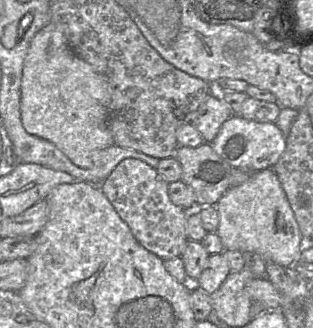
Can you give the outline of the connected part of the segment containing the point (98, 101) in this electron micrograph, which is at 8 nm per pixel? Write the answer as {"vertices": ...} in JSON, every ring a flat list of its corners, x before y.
{"vertices":[[54,23,33,37,23,64,20,112,24,129,53,143,75,165,92,168,90,153,114,145,108,125,110,88,107,78,77,56]]}

